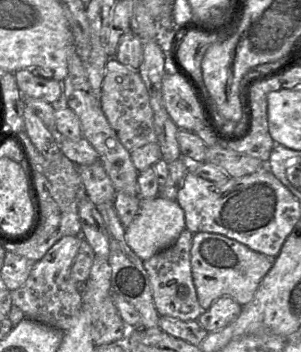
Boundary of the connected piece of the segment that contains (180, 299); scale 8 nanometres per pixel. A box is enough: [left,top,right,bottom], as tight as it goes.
[144,229,203,321]

